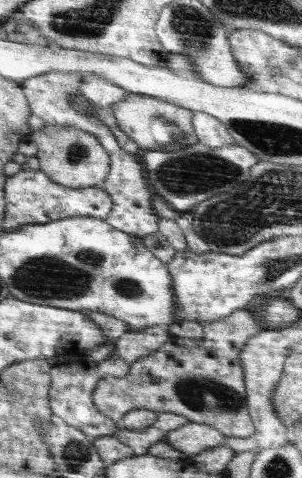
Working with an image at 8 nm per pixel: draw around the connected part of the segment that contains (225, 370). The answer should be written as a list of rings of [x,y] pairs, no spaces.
[[[239,309],[231,316],[217,321],[198,322],[203,326],[203,339],[170,338],[157,351],[130,363],[130,372],[125,376],[106,376],[94,390],[97,410],[107,418],[119,421],[130,411],[145,409],[156,413],[166,412],[182,415],[192,422],[205,424],[220,430],[226,437],[250,438],[257,433],[256,424],[249,414],[249,396],[246,390],[246,372],[242,362],[242,350],[247,341],[263,332],[262,324],[250,309]]]

